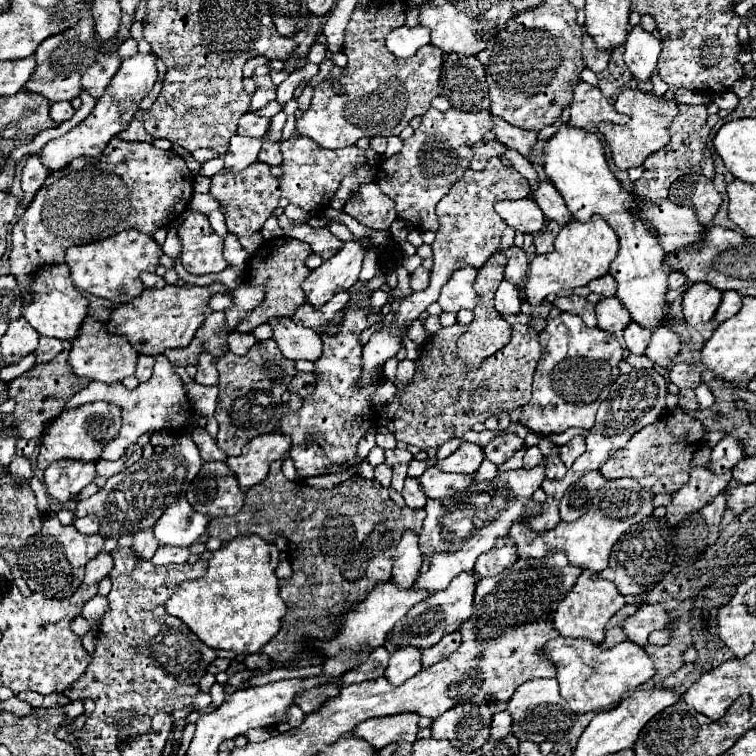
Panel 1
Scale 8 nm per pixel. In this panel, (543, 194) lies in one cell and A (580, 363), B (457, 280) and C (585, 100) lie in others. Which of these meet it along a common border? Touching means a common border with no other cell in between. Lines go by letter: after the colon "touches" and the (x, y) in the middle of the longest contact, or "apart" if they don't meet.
A: apart
B: apart
C: apart

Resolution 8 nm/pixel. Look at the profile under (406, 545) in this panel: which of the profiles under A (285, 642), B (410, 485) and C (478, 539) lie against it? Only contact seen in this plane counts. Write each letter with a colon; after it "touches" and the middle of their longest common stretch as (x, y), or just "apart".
A: touches (395, 548)
B: apart
C: touches (419, 546)

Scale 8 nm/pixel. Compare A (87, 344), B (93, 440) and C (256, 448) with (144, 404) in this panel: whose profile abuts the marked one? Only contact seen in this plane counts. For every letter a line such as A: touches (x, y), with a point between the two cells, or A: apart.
A: touches (105, 382)
B: touches (105, 401)
C: apart

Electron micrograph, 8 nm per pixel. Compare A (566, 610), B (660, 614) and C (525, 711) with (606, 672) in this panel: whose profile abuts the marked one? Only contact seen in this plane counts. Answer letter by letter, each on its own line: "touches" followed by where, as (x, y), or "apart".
A: touches (580, 637)
B: touches (635, 642)
C: touches (563, 698)

